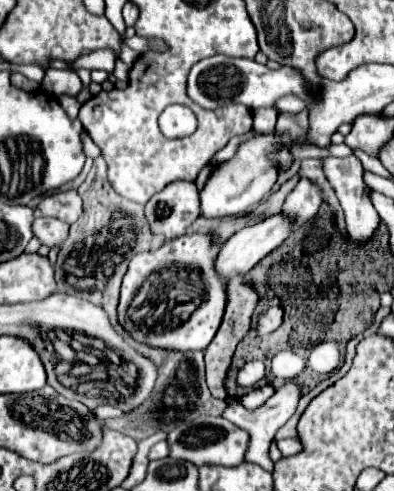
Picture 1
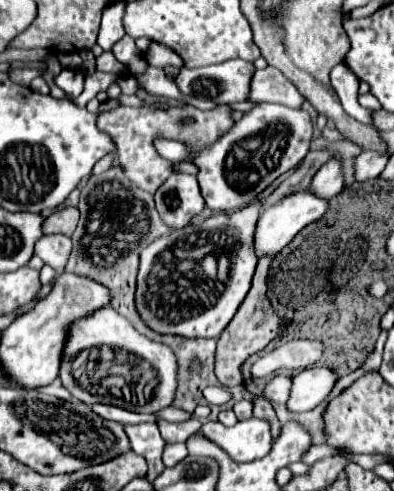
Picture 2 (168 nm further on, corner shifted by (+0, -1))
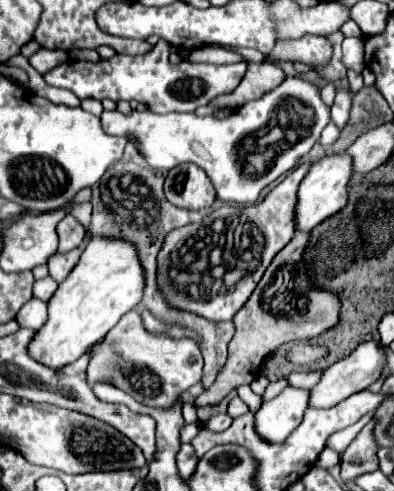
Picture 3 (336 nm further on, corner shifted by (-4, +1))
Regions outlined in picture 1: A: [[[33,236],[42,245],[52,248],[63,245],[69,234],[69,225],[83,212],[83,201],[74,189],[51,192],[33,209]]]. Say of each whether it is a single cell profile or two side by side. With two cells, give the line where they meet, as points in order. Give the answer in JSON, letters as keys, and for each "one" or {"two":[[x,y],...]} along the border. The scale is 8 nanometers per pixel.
{"A":{"two":[[35,217],[52,216],[69,224]]}}

